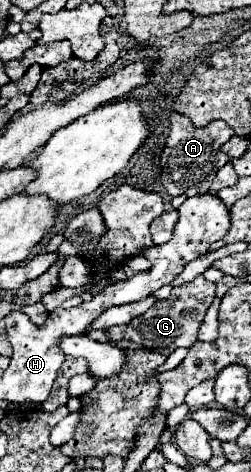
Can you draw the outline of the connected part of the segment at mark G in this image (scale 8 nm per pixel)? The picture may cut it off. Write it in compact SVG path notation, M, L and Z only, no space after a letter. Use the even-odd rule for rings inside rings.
M197 276L193 282L173 288L173 292L167 300L155 302L155 306L151 306L139 318L133 318L129 324L113 326L109 330L109 338L111 340L131 340L145 348L171 348L171 350L175 350L179 346L189 348L197 340L199 324L201 324L207 308L211 306L213 298L215 298L215 284L207 282L203 276Z

